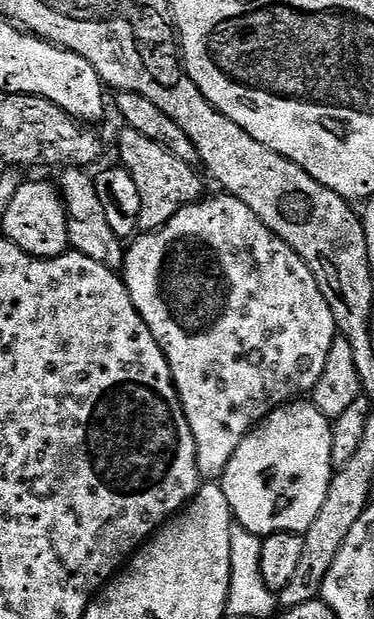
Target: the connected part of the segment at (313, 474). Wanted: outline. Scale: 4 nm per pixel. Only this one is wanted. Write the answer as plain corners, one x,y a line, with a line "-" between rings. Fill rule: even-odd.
312,400
291,401
265,416
235,447
235,455
219,479
236,524
260,538
270,533
305,534
315,523
333,482
332,446
330,418
324,417

